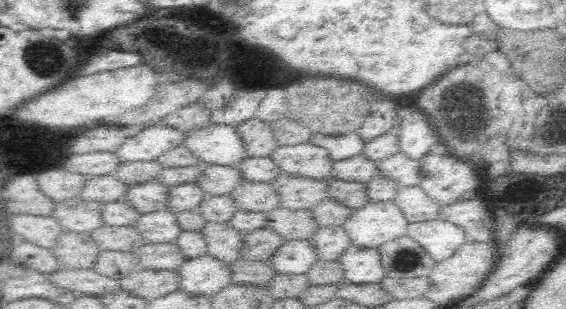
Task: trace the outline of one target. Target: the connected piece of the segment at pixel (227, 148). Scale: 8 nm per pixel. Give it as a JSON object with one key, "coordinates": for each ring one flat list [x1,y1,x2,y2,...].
{"coordinates":[[204,125,186,133,184,147,198,159,212,165,238,165,244,159,244,147,234,127]]}

